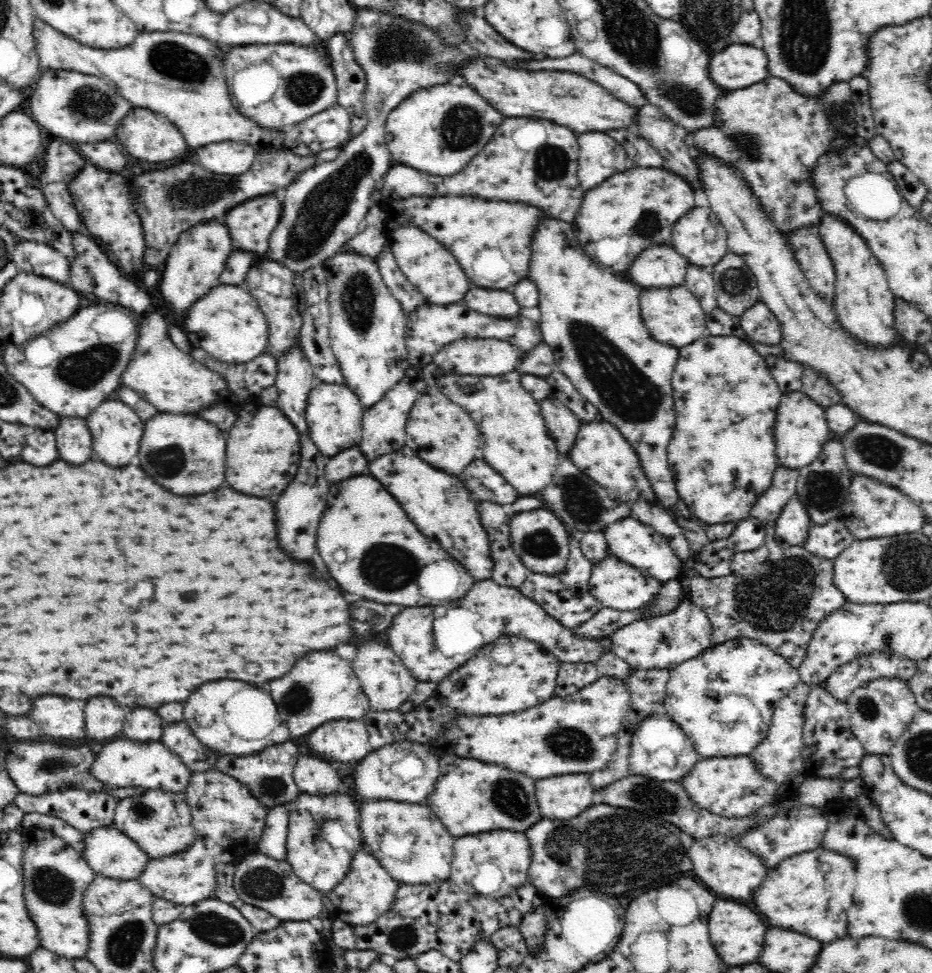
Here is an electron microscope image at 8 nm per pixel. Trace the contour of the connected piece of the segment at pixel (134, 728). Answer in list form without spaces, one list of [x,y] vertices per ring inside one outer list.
[[[136,708],[130,714],[126,714],[126,724],[122,734],[138,742],[156,742],[162,736],[162,720],[152,710]]]

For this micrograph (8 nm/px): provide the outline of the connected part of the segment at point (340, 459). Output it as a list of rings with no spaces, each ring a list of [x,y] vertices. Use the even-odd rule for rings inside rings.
[[[354,445],[354,448],[350,448],[350,450],[344,450],[338,456],[328,460],[326,478],[330,482],[340,482],[340,480],[352,478],[356,474],[360,475],[360,472],[368,466],[369,462],[364,458],[360,448],[356,448],[356,446]]]

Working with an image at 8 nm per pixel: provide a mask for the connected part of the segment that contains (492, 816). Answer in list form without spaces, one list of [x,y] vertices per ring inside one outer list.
[[[442,756],[439,762],[440,778],[426,800],[432,812],[442,820],[452,836],[480,834],[490,830],[526,830],[541,820],[536,804],[536,782],[524,774],[506,770],[498,764],[482,762],[476,758]]]

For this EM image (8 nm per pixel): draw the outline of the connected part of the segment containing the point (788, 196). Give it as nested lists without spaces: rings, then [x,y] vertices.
[[[770,76],[752,86],[724,94],[715,104],[717,121],[693,132],[694,148],[733,166],[756,195],[765,215],[782,235],[798,228],[817,226],[824,213],[812,183],[812,170],[818,158],[827,152],[830,143],[837,137],[837,128],[843,118],[835,116],[838,113],[843,115],[843,108],[852,102],[852,91],[848,82],[834,82],[824,93],[822,97],[806,97],[793,90],[789,82]]]

